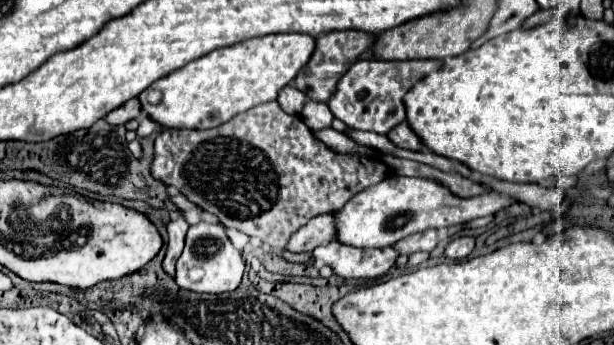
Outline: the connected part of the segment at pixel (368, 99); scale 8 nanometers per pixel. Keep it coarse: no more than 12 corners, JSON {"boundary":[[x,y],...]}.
{"boundary":[[357,61],[327,101],[351,129],[387,135],[403,95],[443,61]]}

